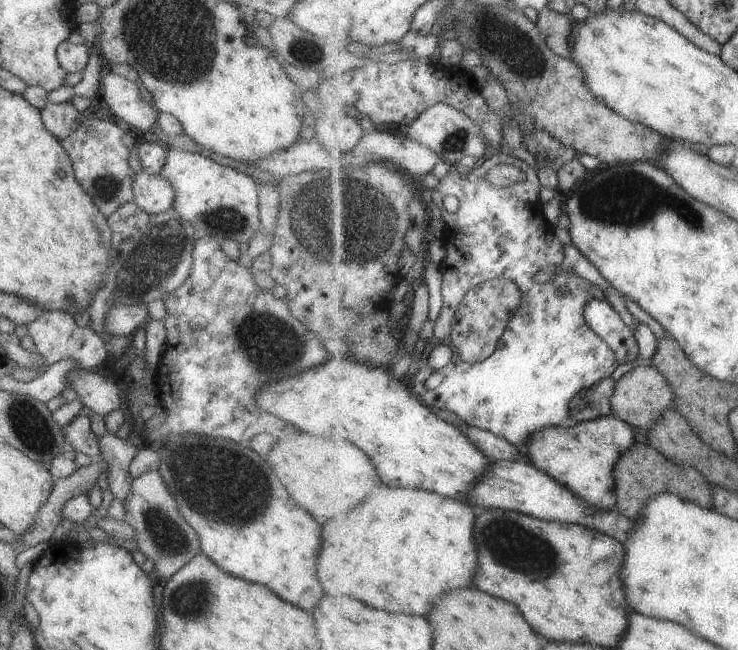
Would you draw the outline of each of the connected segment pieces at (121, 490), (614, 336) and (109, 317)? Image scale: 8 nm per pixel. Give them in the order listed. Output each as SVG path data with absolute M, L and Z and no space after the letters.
M112 433L97 436L102 460L107 464L107 481L113 495L123 500L128 496L131 484L130 462L140 447L129 439L120 439Z
M593 298L588 303L586 320L590 326L616 349L618 346L630 346L638 343L636 330L632 328L624 315L608 299Z
M112 305L112 308L105 314L104 326L107 333L113 336L129 336L139 328L146 327L150 320L147 305Z

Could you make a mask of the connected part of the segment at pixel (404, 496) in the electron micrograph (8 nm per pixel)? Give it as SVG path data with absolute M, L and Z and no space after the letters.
M382 486L382 490L378 494L372 494L366 502L358 504L354 508L354 512L336 518L330 518L324 526L322 526L322 548L318 554L318 580L322 584L322 590L326 594L348 594L354 598L360 598L366 604L372 604L376 608L384 608L390 612L410 612L410 614L430 614L430 610L434 608L436 600L444 594L444 592L452 592L456 588L468 586L476 574L478 568L478 548L474 544L474 524L476 524L476 510L466 501L444 496L439 492L429 491L423 488L394 488L394 486Z

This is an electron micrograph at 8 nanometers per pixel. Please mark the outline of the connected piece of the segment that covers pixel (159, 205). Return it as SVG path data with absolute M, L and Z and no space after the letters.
M138 172L133 178L132 188L133 201L148 214L157 215L173 208L174 188L160 174Z

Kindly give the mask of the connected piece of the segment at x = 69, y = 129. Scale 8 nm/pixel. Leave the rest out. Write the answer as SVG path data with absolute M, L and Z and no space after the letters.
M66 102L48 103L40 110L42 122L48 132L58 140L72 134L80 124L80 112Z

